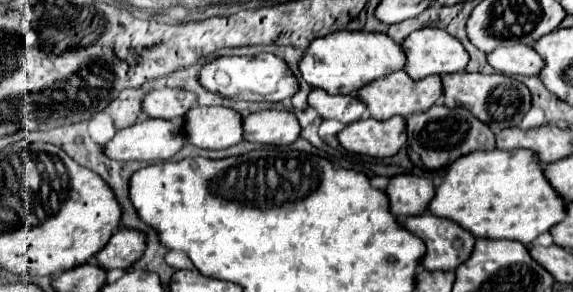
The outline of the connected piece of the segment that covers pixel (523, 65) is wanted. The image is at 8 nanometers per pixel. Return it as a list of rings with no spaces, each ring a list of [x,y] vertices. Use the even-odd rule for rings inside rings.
[[[516,44],[516,46],[500,46],[494,52],[488,54],[488,62],[494,66],[494,70],[504,72],[508,76],[512,74],[524,74],[524,76],[538,76],[544,68],[544,60],[532,46]]]

